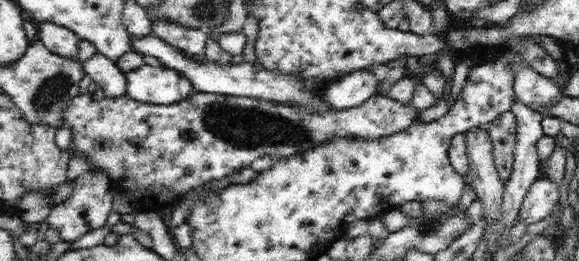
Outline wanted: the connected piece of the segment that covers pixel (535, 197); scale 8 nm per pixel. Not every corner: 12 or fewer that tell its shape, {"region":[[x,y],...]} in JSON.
{"region":[[542,176],[528,188],[517,222],[550,216],[559,188]]}

